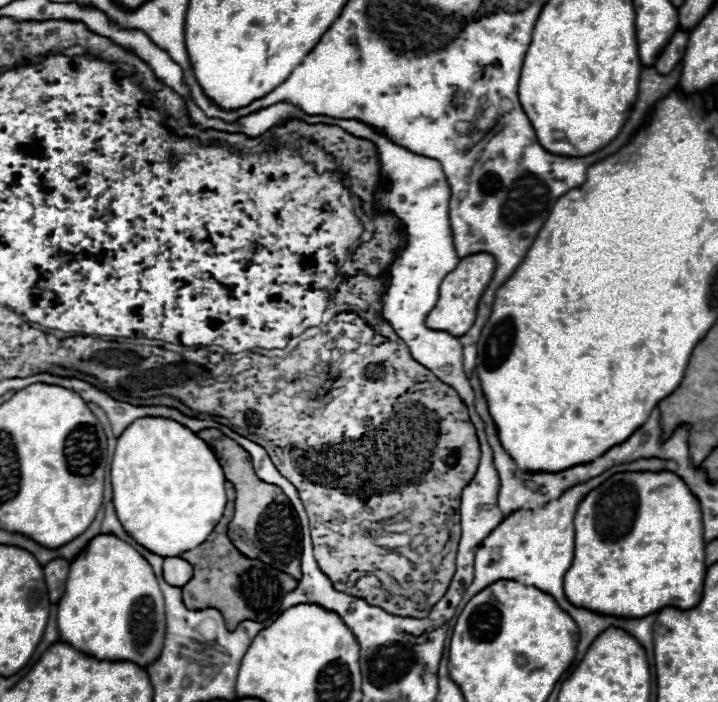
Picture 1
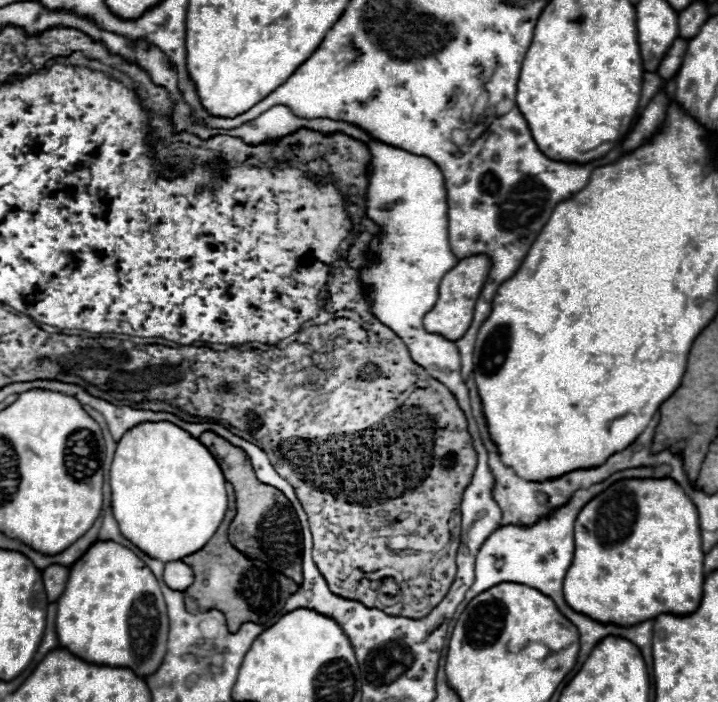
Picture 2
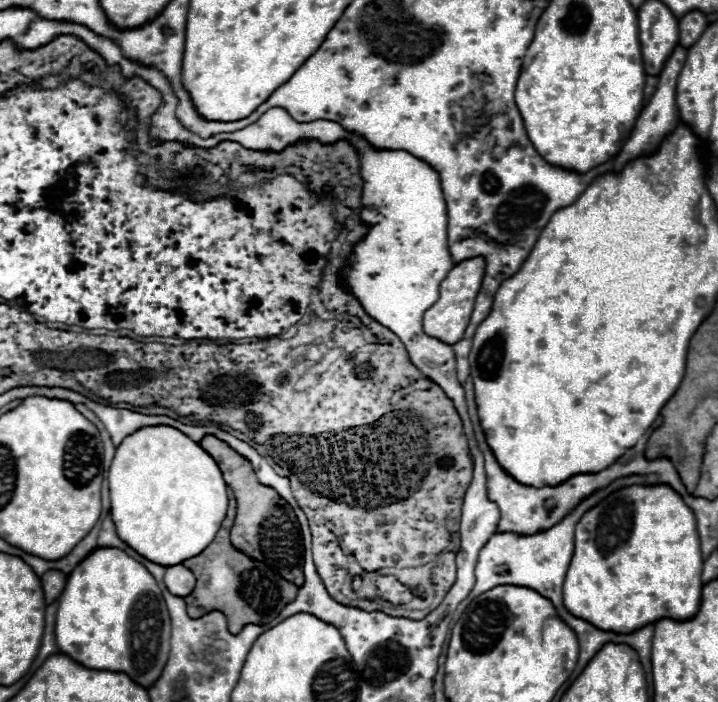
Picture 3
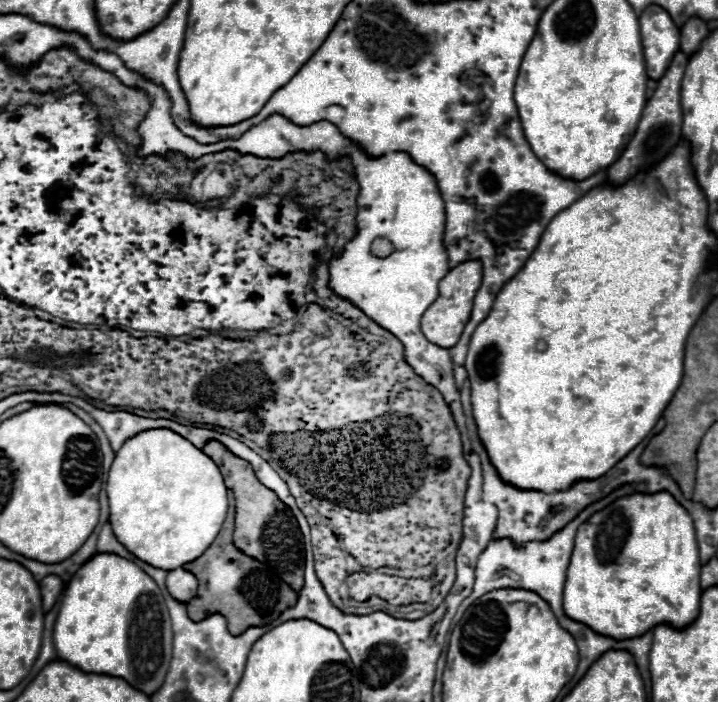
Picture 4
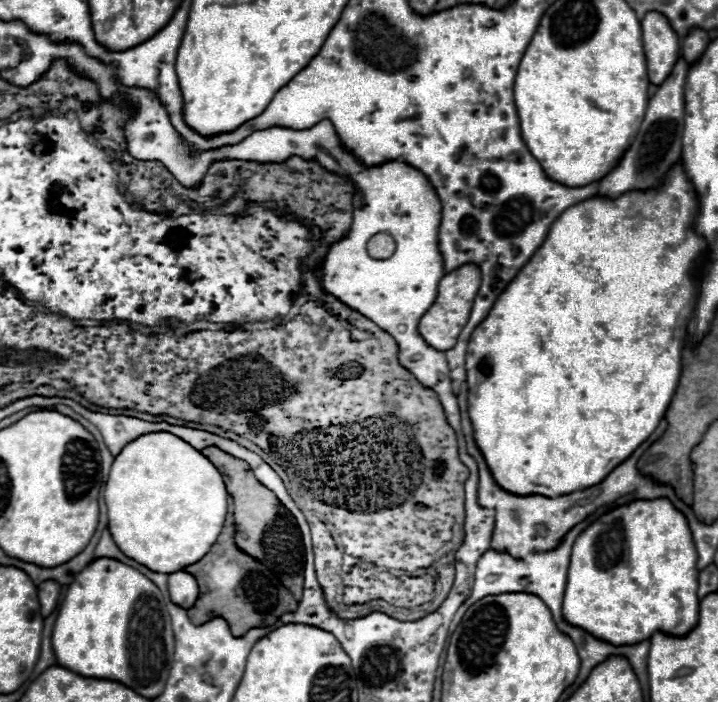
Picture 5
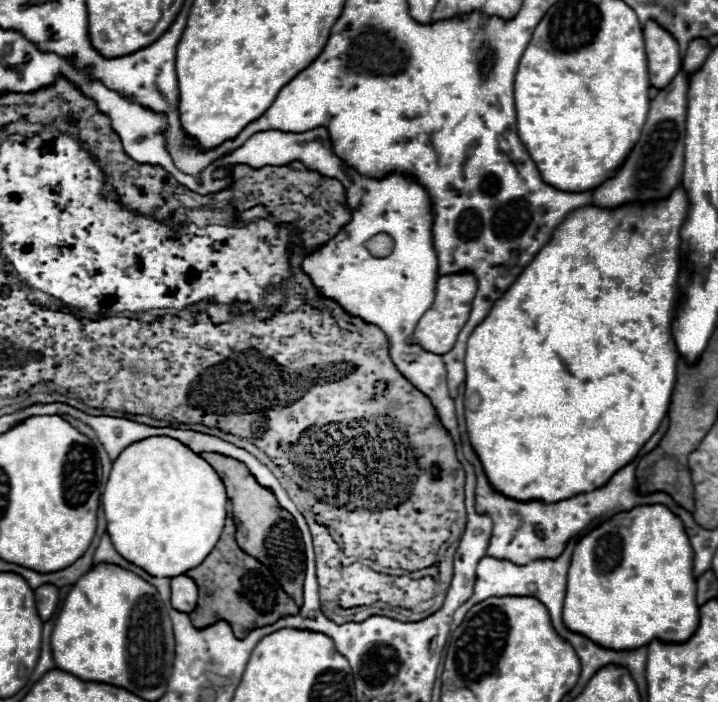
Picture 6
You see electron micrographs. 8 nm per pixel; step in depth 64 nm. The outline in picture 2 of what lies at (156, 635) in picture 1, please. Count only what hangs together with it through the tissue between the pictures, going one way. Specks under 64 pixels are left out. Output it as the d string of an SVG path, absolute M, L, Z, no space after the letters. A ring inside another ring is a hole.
M96 540L96 544L92 544L92 548L88 548L88 552L84 552L84 556L70 568L68 584L58 600L56 634L62 648L68 648L86 662L130 666L138 676L146 678L162 664L168 642L168 614L158 580L150 568L126 546L112 540Z

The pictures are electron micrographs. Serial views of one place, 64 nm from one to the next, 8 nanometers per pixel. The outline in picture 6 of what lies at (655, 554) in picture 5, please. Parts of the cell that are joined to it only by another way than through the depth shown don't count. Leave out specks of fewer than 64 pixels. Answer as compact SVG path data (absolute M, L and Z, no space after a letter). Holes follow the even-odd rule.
M652 504L652 506L636 506L628 512L620 512L606 520L604 524L596 526L592 532L582 536L572 554L570 562L570 572L568 572L568 586L566 586L566 600L564 600L564 610L562 618L572 632L584 632L584 636L592 636L592 640L600 640L600 644L608 644L608 648L638 648L640 644L650 644L652 640L664 640L664 642L686 642L698 628L698 604L696 604L696 580L692 572L694 564L694 552L690 546L690 540L686 536L682 520L668 512L666 506L662 504Z

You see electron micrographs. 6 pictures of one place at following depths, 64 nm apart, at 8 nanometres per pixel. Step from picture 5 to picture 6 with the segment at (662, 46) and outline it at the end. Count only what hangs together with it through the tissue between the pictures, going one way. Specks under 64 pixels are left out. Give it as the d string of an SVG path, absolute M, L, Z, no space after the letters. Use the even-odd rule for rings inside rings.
M648 20L644 24L644 42L648 56L650 82L656 88L664 88L676 76L678 68L678 42L658 22Z

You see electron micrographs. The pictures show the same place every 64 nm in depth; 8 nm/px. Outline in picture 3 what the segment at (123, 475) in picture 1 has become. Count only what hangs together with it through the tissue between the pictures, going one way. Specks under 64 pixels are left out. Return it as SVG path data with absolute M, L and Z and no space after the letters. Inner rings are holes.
M144 426L116 448L108 474L112 520L118 536L148 560L168 566L202 552L226 516L226 482L216 460L172 426Z

